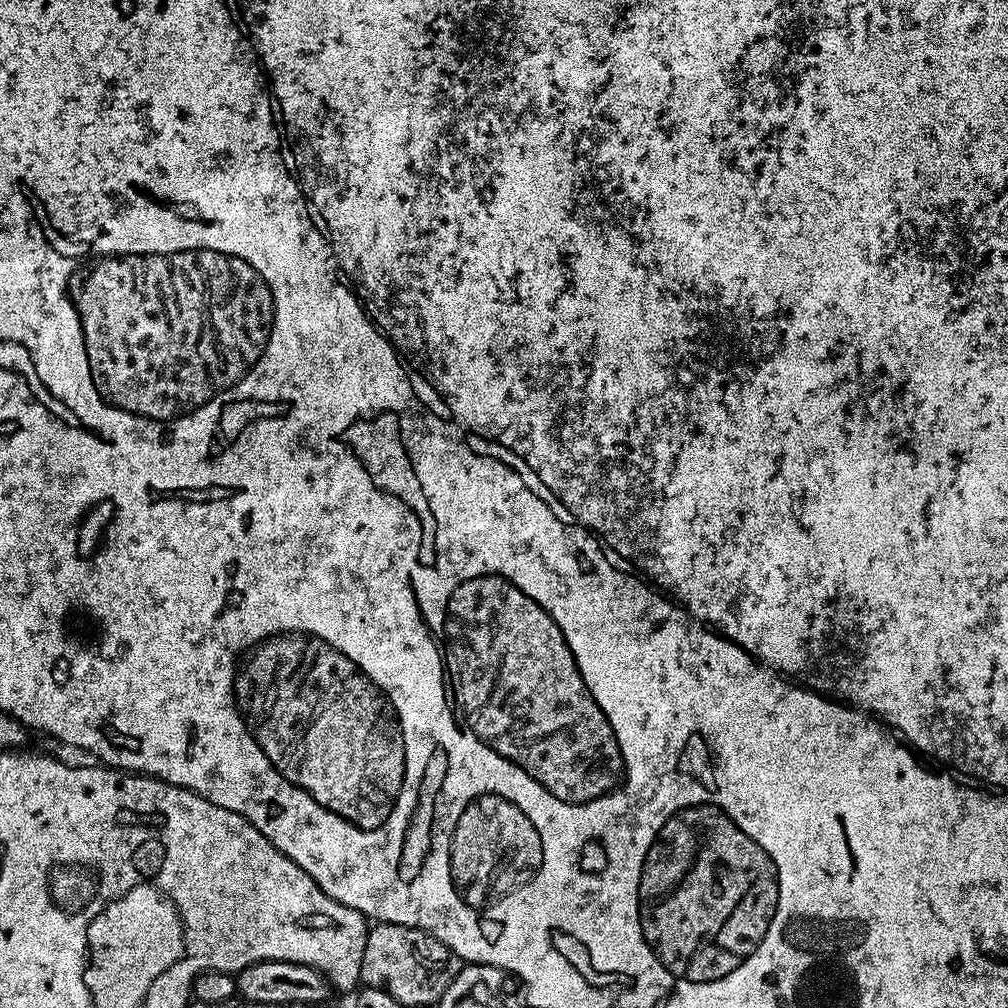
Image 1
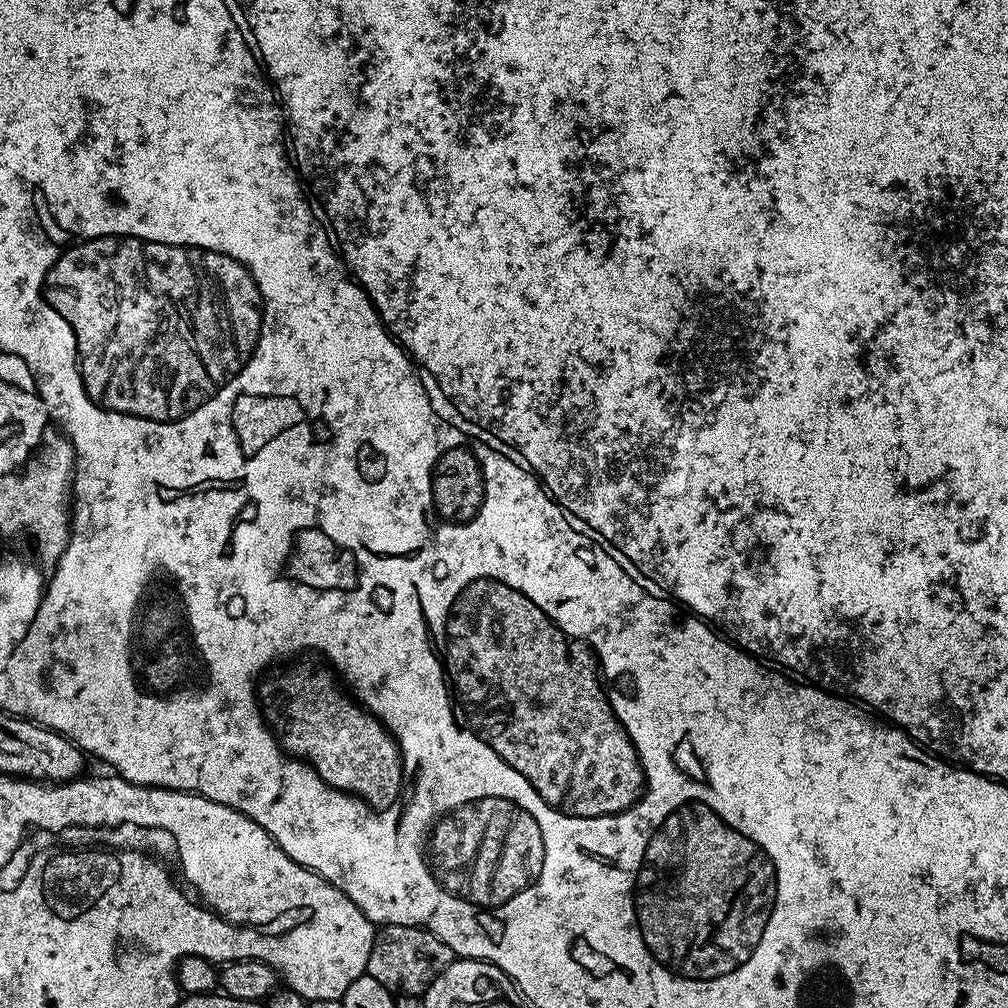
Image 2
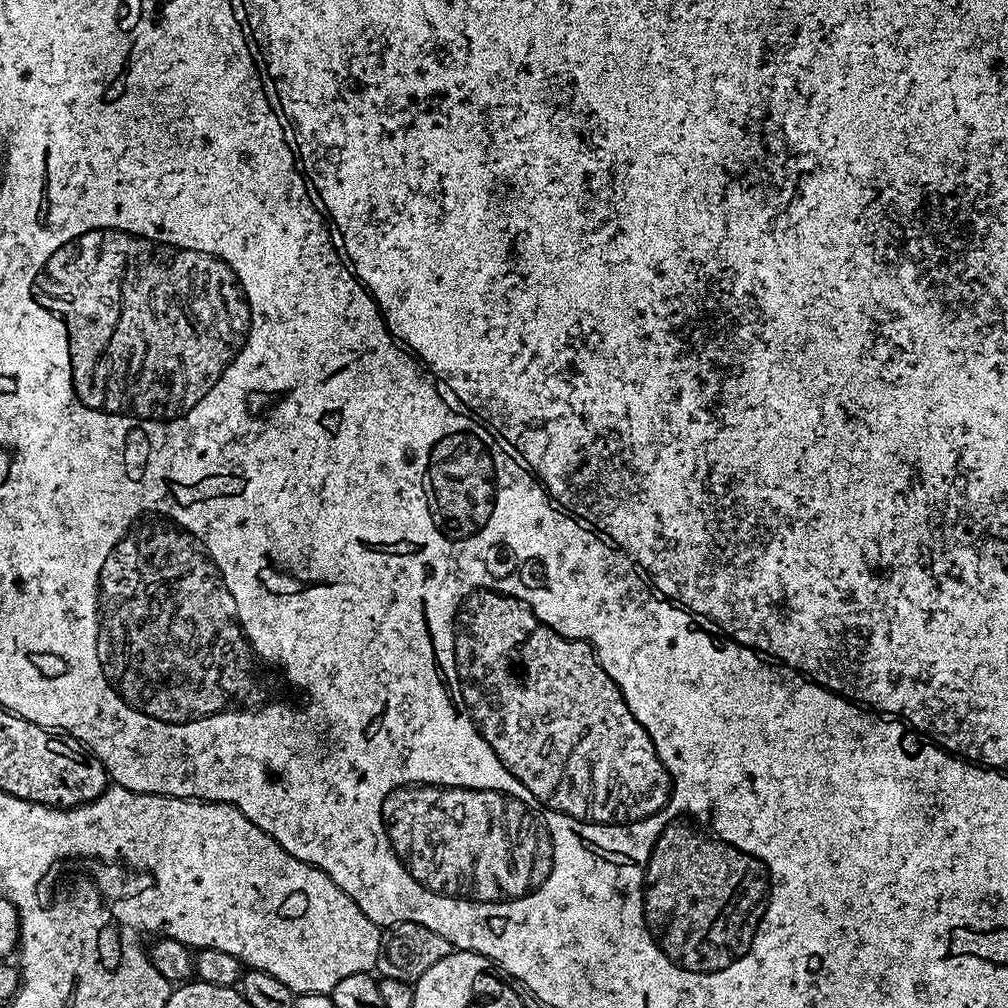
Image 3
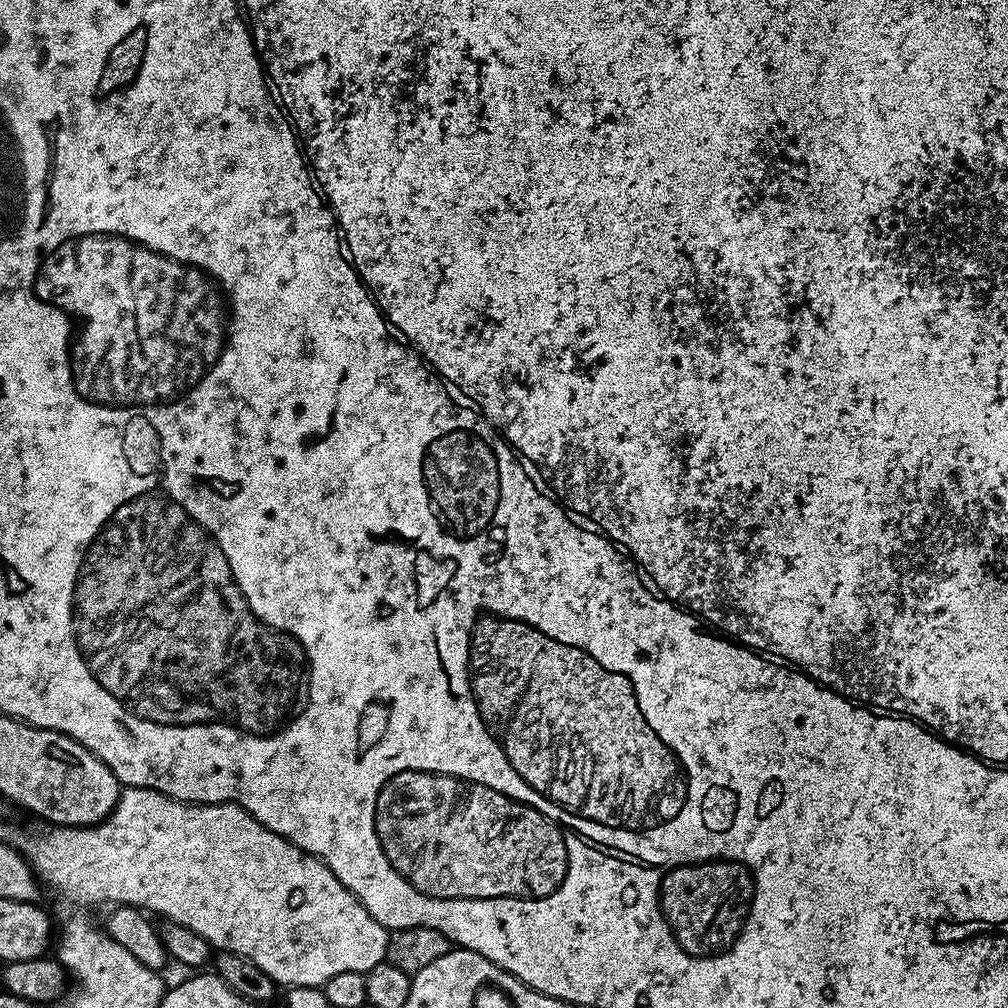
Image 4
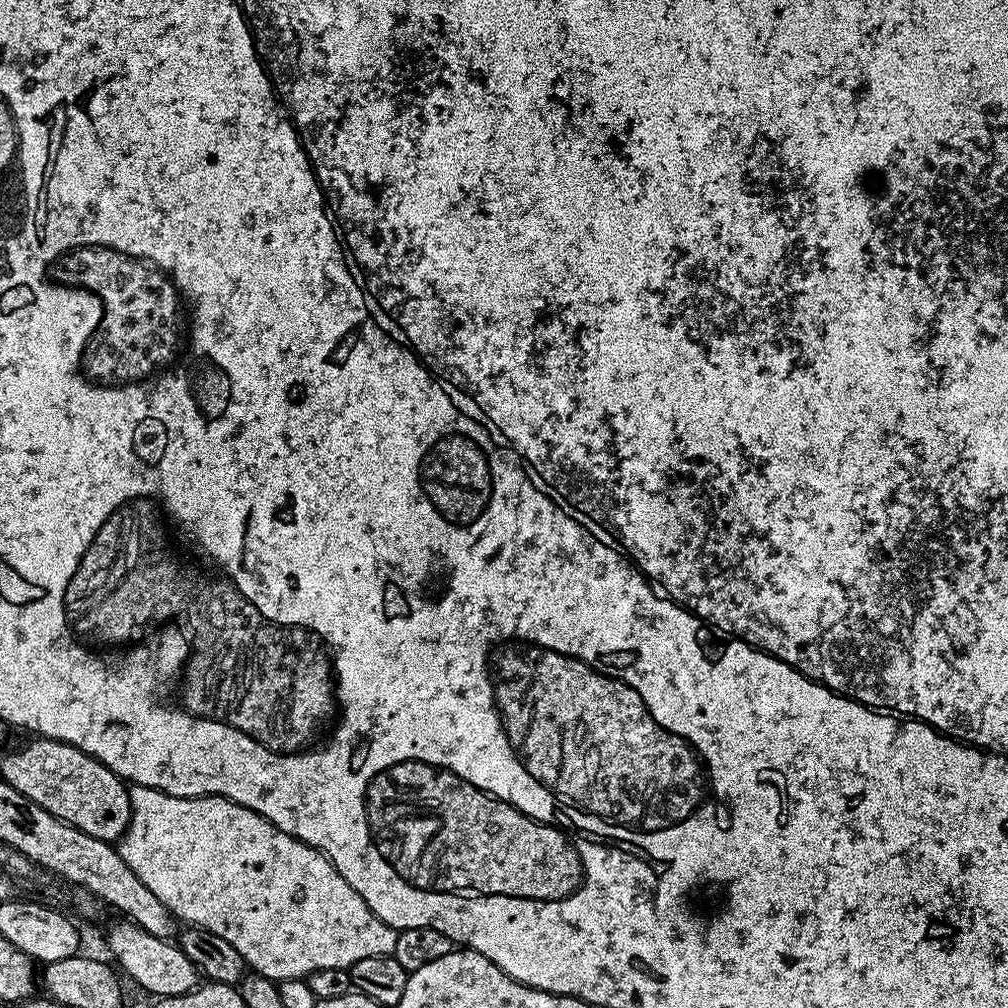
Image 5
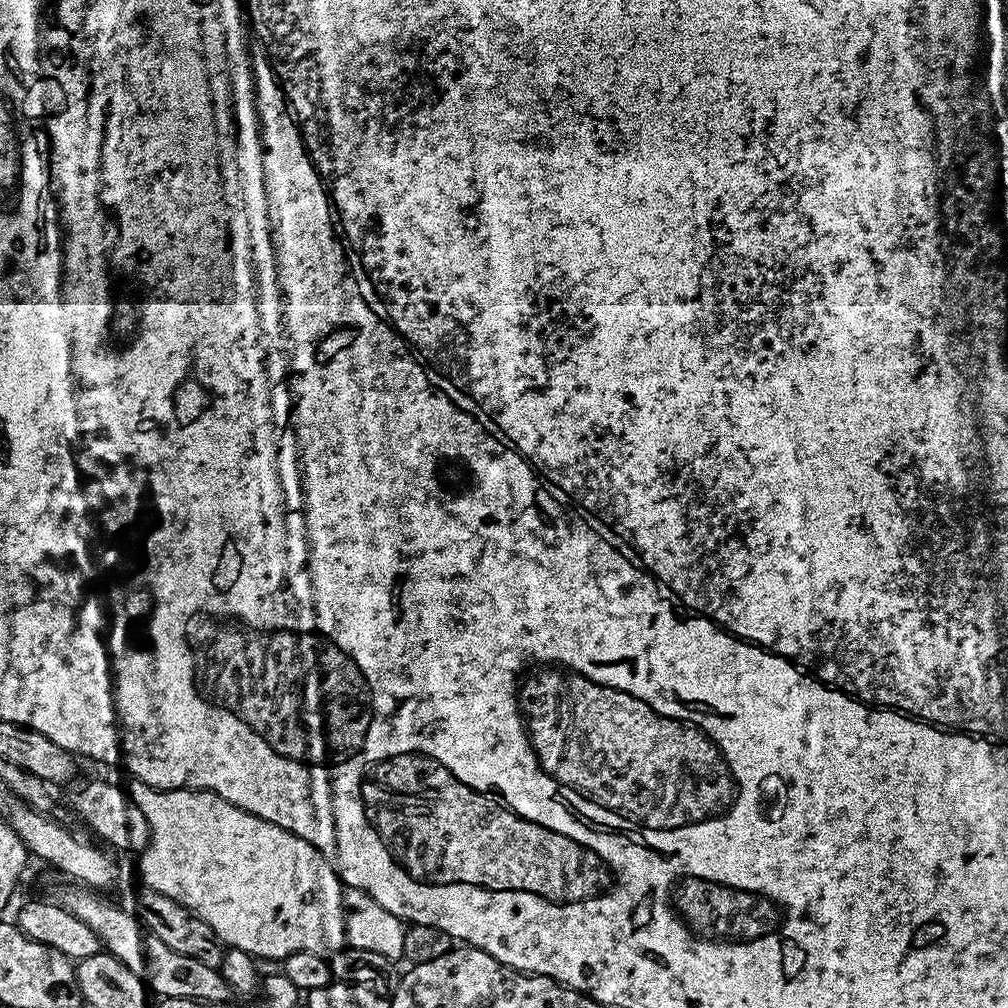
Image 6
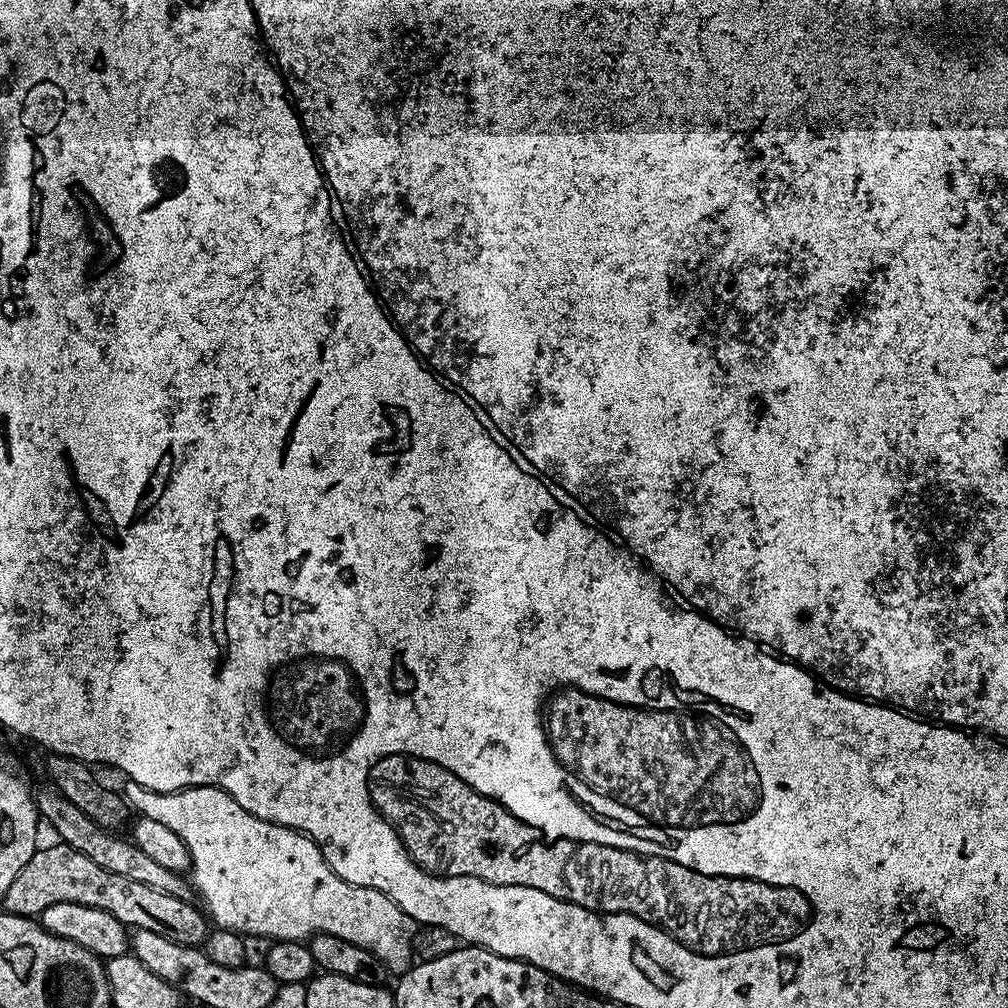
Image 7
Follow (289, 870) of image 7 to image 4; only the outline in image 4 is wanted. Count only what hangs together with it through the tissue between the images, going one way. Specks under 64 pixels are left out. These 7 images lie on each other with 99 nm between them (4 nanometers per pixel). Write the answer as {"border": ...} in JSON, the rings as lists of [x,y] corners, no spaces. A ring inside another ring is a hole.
{"border":[[[125,787],[120,793],[118,802],[114,806],[114,810],[101,822],[101,824],[94,824],[91,828],[62,828],[59,826],[45,827],[45,832],[16,832],[10,837],[11,843],[15,847],[19,848],[24,853],[27,861],[32,866],[32,871],[36,873],[41,885],[45,889],[48,888],[52,892],[57,892],[64,900],[69,900],[72,904],[108,904],[107,906],[131,906],[143,910],[145,913],[152,914],[151,912],[157,912],[160,916],[165,916],[165,921],[173,924],[181,924],[186,926],[190,930],[194,930],[194,934],[202,934],[202,938],[206,938],[206,942],[211,944],[213,949],[227,950],[230,952],[236,952],[239,956],[245,956],[250,962],[254,962],[258,966],[258,970],[262,970],[269,976],[272,983],[277,986],[287,986],[288,988],[297,988],[298,986],[314,986],[315,988],[321,987],[327,984],[330,978],[334,978],[334,974],[346,974],[347,972],[362,972],[367,974],[372,968],[376,968],[382,963],[385,963],[388,954],[388,938],[390,935],[389,929],[384,925],[379,924],[376,919],[371,916],[366,910],[366,906],[359,900],[359,898],[350,891],[346,885],[344,885],[340,879],[335,876],[328,869],[328,865],[317,860],[315,856],[312,856],[309,852],[303,852],[303,850],[297,844],[291,844],[286,838],[282,838],[278,834],[274,834],[266,826],[262,826],[258,821],[252,817],[252,815],[246,811],[245,808],[240,807],[239,803],[229,802],[226,804],[189,804],[183,800],[173,800],[171,796],[164,796],[161,792],[156,792],[152,788],[130,788]]]}

